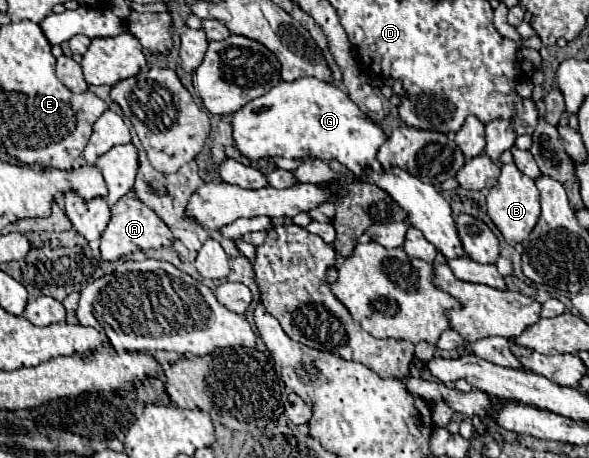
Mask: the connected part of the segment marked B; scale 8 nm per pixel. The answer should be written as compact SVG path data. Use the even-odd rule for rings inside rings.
M514 164L502 166L502 174L500 174L496 186L492 186L486 196L486 204L488 204L490 220L496 224L496 228L502 232L504 240L510 246L524 242L540 218L540 192L538 192L534 180L524 176Z

